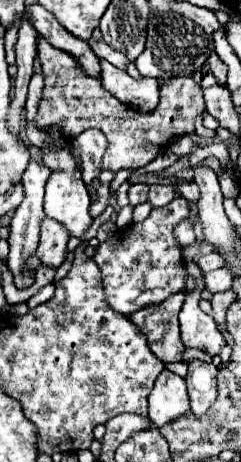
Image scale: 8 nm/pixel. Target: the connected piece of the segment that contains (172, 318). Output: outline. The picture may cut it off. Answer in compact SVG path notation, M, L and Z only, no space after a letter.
M176 292L168 302L160 302L158 306L146 306L136 314L130 314L130 322L140 326L144 332L150 350L164 364L182 362L182 354L186 346L180 342L180 326L178 312L184 304L186 292Z

